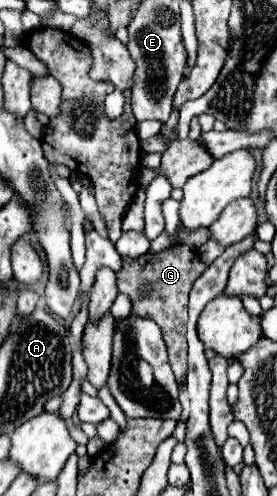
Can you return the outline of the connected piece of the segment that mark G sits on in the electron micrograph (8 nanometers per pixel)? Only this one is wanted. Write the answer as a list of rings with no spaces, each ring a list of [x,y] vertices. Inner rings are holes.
[[[176,244],[166,248],[164,252],[148,252],[146,264],[138,264],[138,260],[124,260],[124,268],[116,274],[118,276],[118,290],[128,294],[132,300],[132,310],[138,316],[152,316],[164,332],[164,342],[170,354],[170,366],[178,376],[186,376],[186,320],[188,320],[188,294],[192,290],[194,280],[206,270],[208,266],[186,246]],[[150,286],[150,292],[142,296],[140,288]]]

